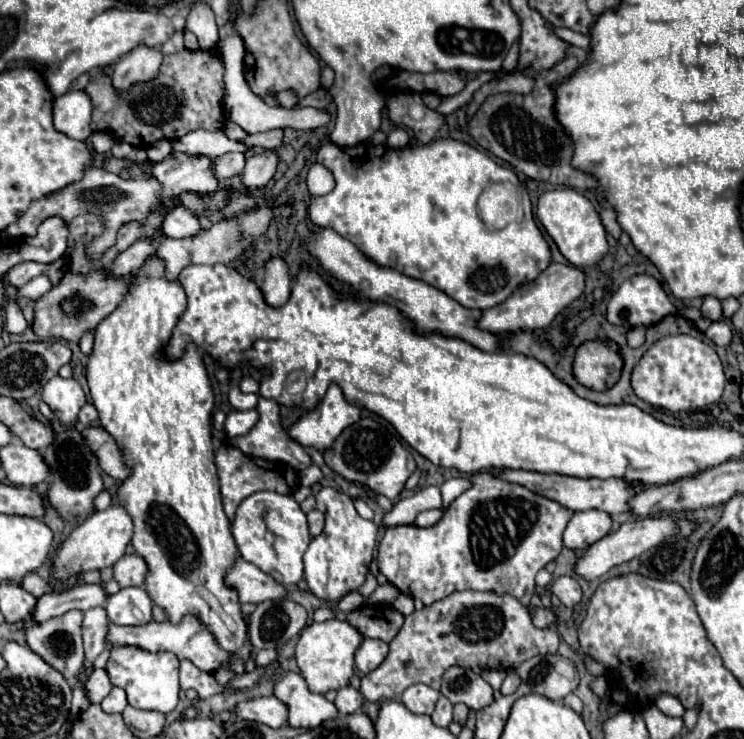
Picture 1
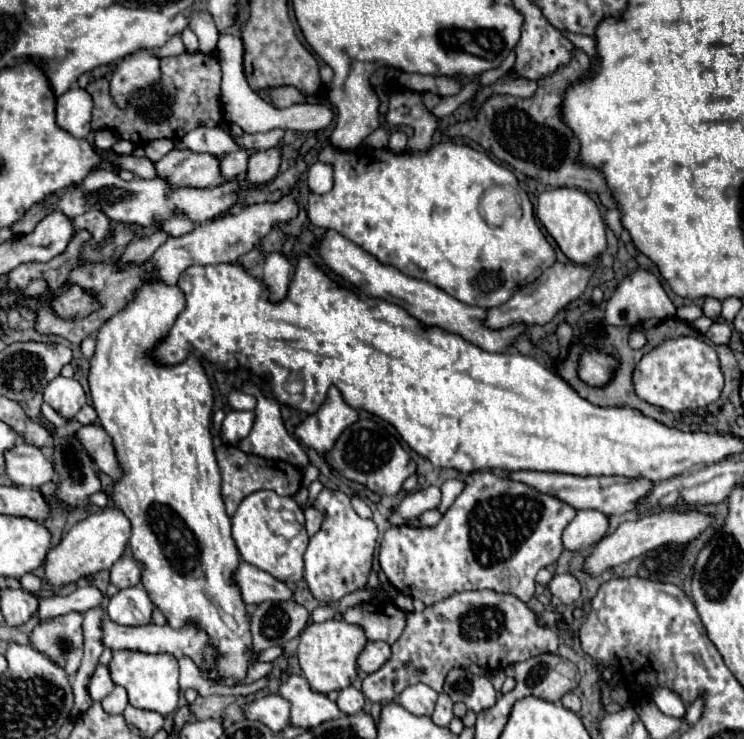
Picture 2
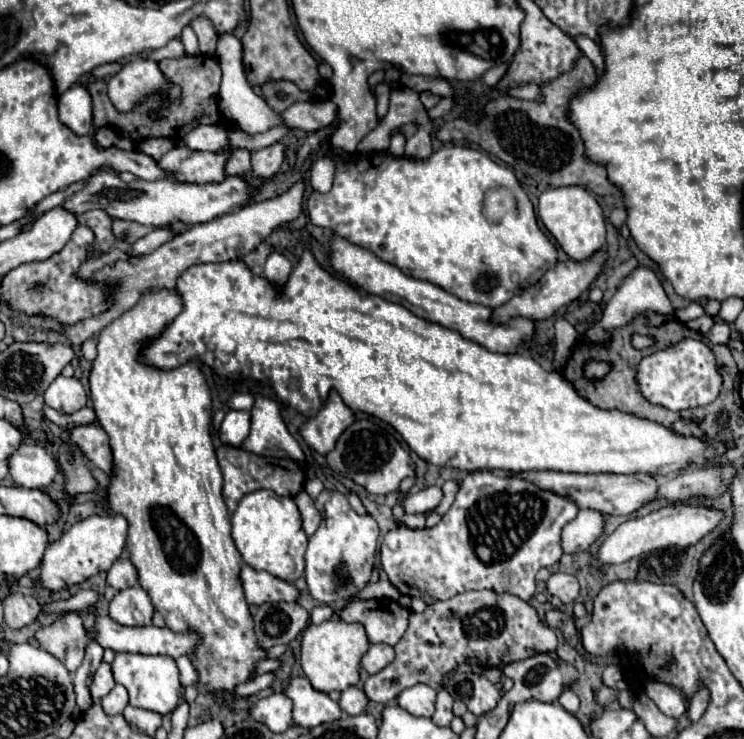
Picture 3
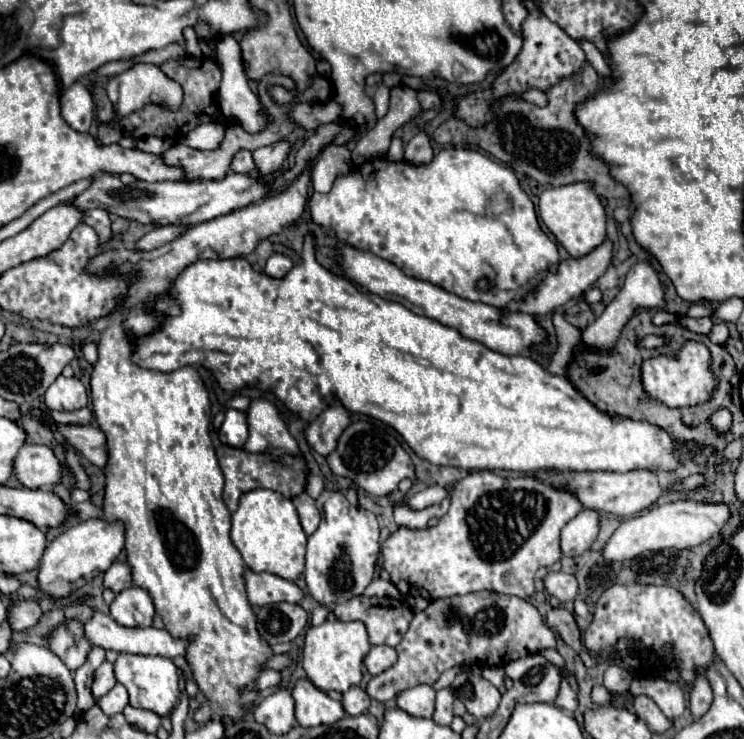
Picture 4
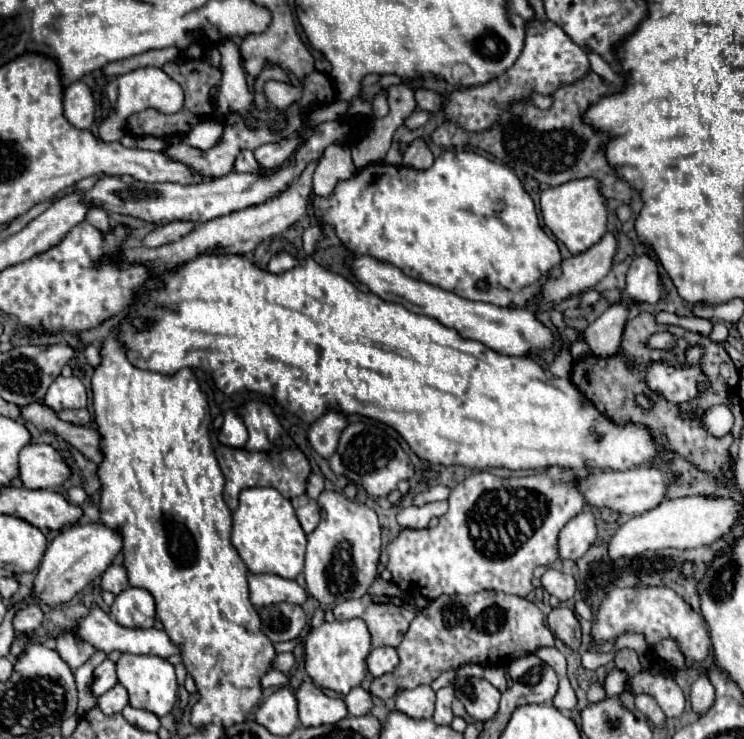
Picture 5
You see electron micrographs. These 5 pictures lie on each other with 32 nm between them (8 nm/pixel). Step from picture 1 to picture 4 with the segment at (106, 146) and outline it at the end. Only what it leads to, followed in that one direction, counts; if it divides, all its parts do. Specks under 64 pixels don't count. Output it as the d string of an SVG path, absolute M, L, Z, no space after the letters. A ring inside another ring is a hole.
M102 124L98 128L98 140L100 144L116 144L122 138L118 124Z

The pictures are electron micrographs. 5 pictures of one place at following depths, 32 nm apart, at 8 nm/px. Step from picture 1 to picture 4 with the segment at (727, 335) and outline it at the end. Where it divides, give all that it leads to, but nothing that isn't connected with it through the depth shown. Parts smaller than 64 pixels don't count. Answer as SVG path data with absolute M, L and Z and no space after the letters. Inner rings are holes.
M716 322L710 330L710 342L716 342L716 344L726 344L728 340L728 326L726 322Z

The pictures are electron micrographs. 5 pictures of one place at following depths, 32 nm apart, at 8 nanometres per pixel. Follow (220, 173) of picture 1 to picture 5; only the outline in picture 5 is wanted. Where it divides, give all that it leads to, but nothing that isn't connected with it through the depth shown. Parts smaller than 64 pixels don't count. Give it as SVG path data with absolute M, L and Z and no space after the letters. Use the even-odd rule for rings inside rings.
M242 150L238 156L236 156L236 162L234 162L234 170L236 172L258 172L260 166L256 164L256 158L250 150Z

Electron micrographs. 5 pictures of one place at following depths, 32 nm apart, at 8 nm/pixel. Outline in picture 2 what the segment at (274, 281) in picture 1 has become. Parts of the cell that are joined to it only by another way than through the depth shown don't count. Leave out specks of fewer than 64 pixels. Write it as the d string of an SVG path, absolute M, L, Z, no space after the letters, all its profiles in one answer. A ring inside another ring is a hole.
M270 254L264 264L264 286L270 302L282 302L290 284L290 262L282 254Z

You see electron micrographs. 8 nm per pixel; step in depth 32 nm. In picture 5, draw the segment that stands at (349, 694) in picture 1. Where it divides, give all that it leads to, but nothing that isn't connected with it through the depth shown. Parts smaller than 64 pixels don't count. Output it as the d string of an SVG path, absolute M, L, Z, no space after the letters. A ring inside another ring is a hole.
M360 686L352 688L344 696L344 702L346 702L346 708L348 708L350 716L364 716L372 708L372 696L368 696L368 690L364 690Z

